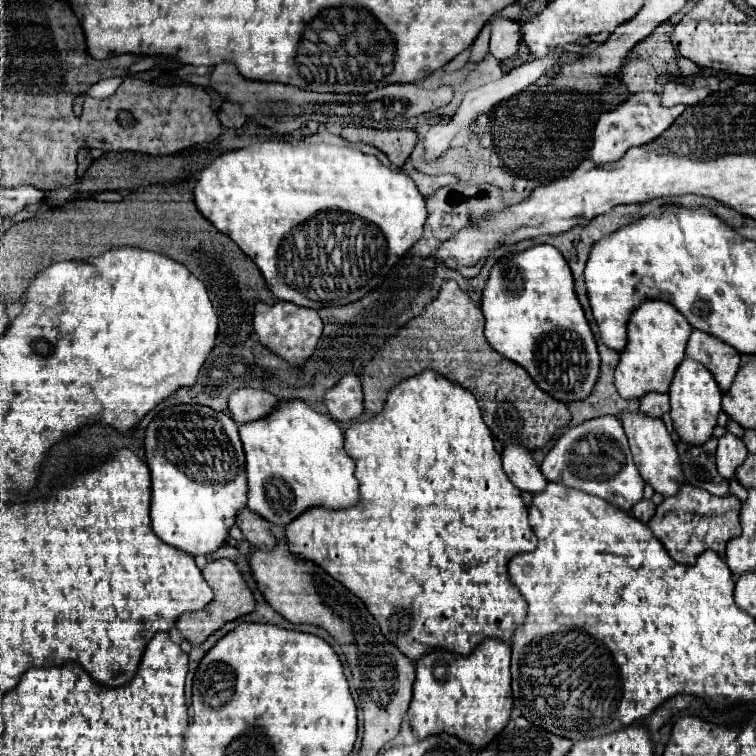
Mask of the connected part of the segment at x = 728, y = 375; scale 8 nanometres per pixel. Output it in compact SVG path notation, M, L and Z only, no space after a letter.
M692 329L686 355L694 361L700 361L714 375L718 387L724 393L728 391L740 367L740 353L736 349L704 331Z

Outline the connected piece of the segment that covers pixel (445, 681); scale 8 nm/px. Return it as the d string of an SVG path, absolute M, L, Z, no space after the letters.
M488 637L470 655L432 649L416 661L414 695L408 709L416 737L452 733L474 749L486 747L510 719L510 645Z

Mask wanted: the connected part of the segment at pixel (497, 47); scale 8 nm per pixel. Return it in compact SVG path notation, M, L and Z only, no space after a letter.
M496 15L492 21L492 35L490 35L490 53L498 59L510 59L518 51L520 41L520 23L506 19L502 15Z

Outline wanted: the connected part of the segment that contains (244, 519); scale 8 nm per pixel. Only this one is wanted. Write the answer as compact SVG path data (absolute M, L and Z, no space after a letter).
M242 509L236 515L236 525L240 527L240 531L244 533L250 545L260 547L260 549L272 549L276 545L276 537L270 531L272 525L264 521L264 517L252 513L250 509Z

